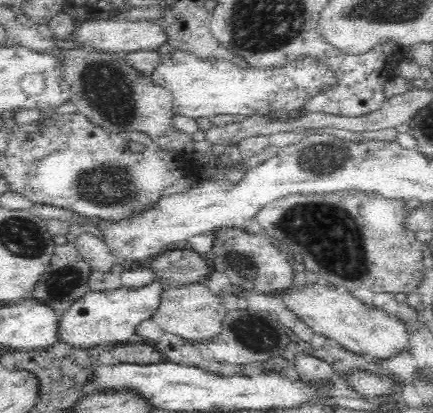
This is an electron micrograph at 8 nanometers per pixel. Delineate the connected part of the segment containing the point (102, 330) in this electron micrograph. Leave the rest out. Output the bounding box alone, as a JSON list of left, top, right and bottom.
[59,280,168,346]

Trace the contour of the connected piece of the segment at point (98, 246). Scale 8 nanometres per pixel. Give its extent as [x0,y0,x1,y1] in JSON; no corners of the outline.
[76,233,114,272]

